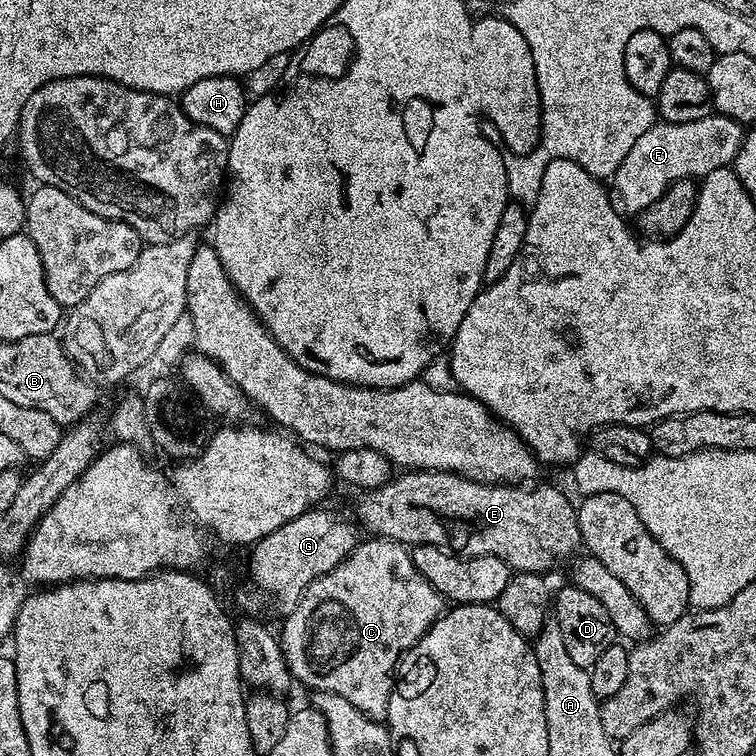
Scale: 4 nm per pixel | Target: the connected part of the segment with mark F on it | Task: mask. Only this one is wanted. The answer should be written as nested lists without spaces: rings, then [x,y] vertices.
[[[717,112],[695,122],[657,121],[634,142],[633,149],[609,179],[608,197],[614,212],[625,218],[637,217],[664,196],[673,182],[700,180],[711,170],[729,167],[741,148],[743,133],[743,125]]]

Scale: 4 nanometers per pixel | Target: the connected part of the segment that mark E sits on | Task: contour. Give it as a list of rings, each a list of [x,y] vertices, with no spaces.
[[[404,470],[393,475],[382,486],[367,489],[363,493],[364,501],[356,508],[360,515],[358,524],[373,537],[396,540],[405,546],[438,546],[465,558],[493,556],[502,558],[502,562],[506,562],[509,568],[517,572],[548,574],[555,564],[562,563],[567,556],[577,555],[576,548],[581,547],[580,531],[576,517],[577,505],[568,501],[566,493],[559,492],[548,484],[539,484],[483,484],[453,472]]]

